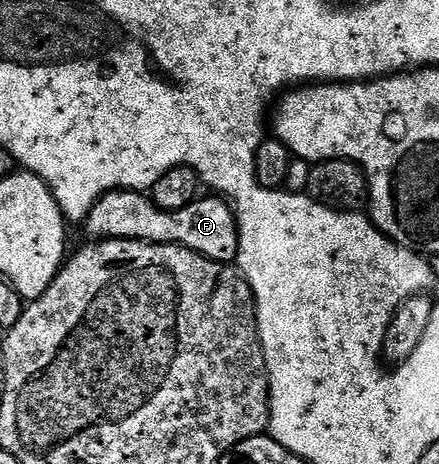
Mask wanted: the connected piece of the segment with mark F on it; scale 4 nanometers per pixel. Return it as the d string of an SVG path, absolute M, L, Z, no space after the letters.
M128 190L109 192L97 201L89 216L83 221L83 228L98 240L146 240L149 244L182 244L200 256L206 256L220 264L232 265L239 250L237 217L232 207L216 194L202 195L191 206L183 210L168 212L154 206L148 195Z

